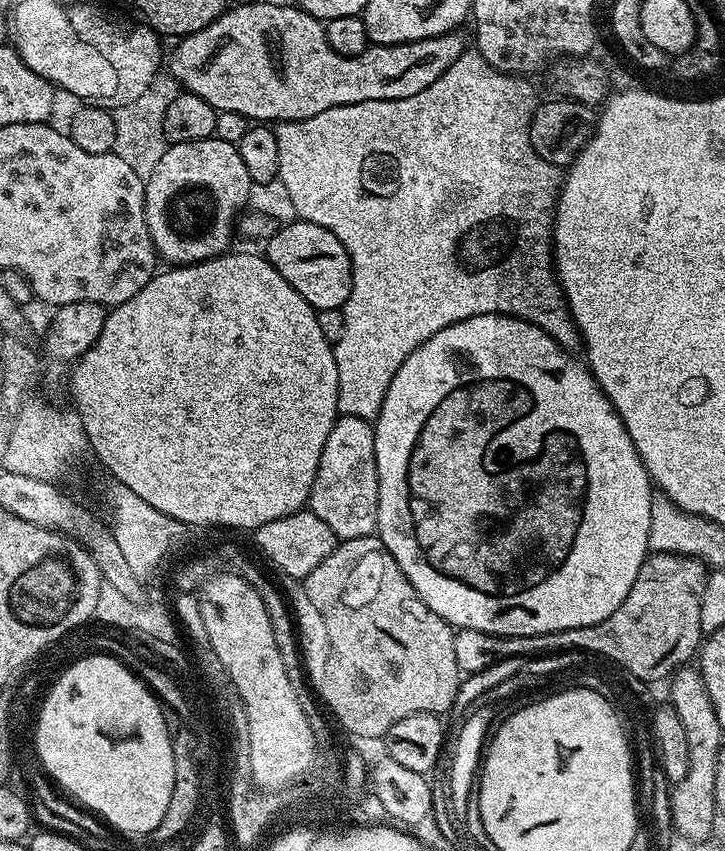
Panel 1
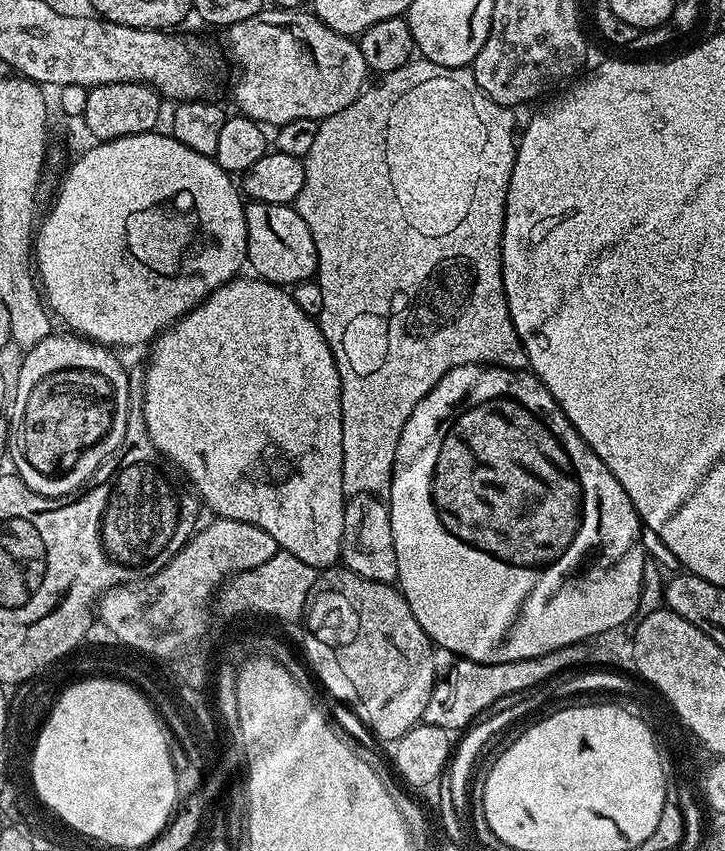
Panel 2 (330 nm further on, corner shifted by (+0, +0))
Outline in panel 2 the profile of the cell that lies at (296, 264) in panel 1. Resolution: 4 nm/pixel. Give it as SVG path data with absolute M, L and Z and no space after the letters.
M261 200L245 203L244 217L248 231L248 258L247 267L253 268L255 275L262 280L269 280L272 284L281 286L295 286L303 280L311 280L316 275L318 266L318 250L314 250L314 237L310 235L310 226L302 222L292 204L271 204Z

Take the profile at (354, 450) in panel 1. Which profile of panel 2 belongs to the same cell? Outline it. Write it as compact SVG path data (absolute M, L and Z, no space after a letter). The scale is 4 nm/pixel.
M364 492L347 497L342 518L340 560L343 567L362 578L370 578L383 584L397 583L398 554L394 554L394 534L390 530L388 506L381 497L368 496Z

